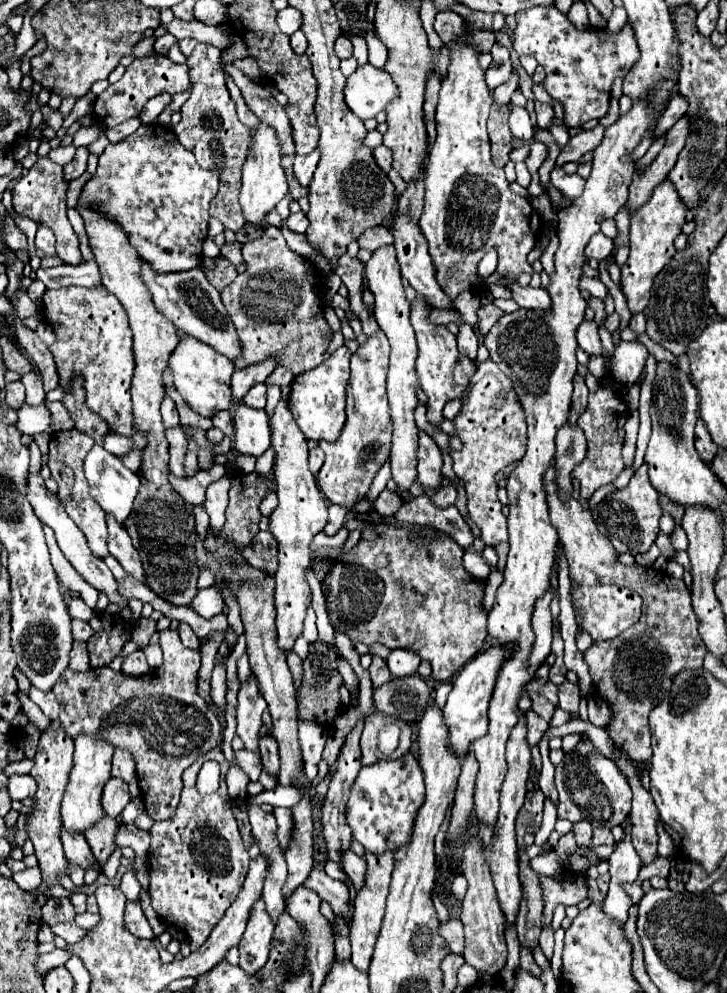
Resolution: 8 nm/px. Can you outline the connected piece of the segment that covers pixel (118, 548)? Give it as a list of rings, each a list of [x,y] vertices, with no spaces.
[[[108,516],[106,520],[108,520],[108,550],[110,550],[110,554],[122,564],[122,568],[130,576],[134,576],[138,582],[146,584],[144,568],[140,564],[140,554],[136,552],[128,532],[112,516]]]

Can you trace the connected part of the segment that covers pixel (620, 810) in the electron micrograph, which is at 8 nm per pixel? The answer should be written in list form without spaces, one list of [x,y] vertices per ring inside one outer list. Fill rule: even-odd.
[[[580,742],[576,750],[568,752],[564,760],[556,766],[556,788],[558,788],[558,818],[570,822],[588,820],[596,826],[616,826],[622,824],[630,812],[632,790],[624,772],[616,766],[614,760],[608,760],[598,750],[592,750],[592,742]]]

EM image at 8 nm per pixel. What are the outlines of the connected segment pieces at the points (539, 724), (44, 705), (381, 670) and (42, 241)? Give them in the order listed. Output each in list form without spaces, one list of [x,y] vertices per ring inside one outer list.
[[[532,710],[526,712],[526,720],[528,720],[528,742],[530,742],[530,746],[536,746],[548,728],[548,722]]]
[[[32,688],[32,690],[30,690],[30,700],[36,702],[36,705],[39,706],[44,715],[51,720],[56,720],[56,718],[58,718],[60,704],[58,704],[54,692],[48,692],[48,694],[46,694],[46,692],[38,690],[38,688]]]
[[[374,656],[374,660],[372,660],[368,670],[370,670],[370,678],[372,678],[374,688],[378,688],[380,684],[388,684],[388,680],[392,680],[392,674],[388,672],[386,662],[380,656]]]
[[[38,224],[38,232],[36,232],[36,246],[40,250],[46,252],[46,256],[54,256],[56,238],[50,228],[44,228],[44,224]]]

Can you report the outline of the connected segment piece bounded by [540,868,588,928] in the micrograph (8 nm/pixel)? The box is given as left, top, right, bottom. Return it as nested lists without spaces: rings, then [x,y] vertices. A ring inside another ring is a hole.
[[[564,868],[556,876],[540,874],[540,888],[542,888],[542,900],[544,900],[542,928],[550,926],[556,906],[560,906],[560,904],[562,906],[578,904],[588,896],[586,878],[588,878],[586,870],[572,872],[570,868]]]

